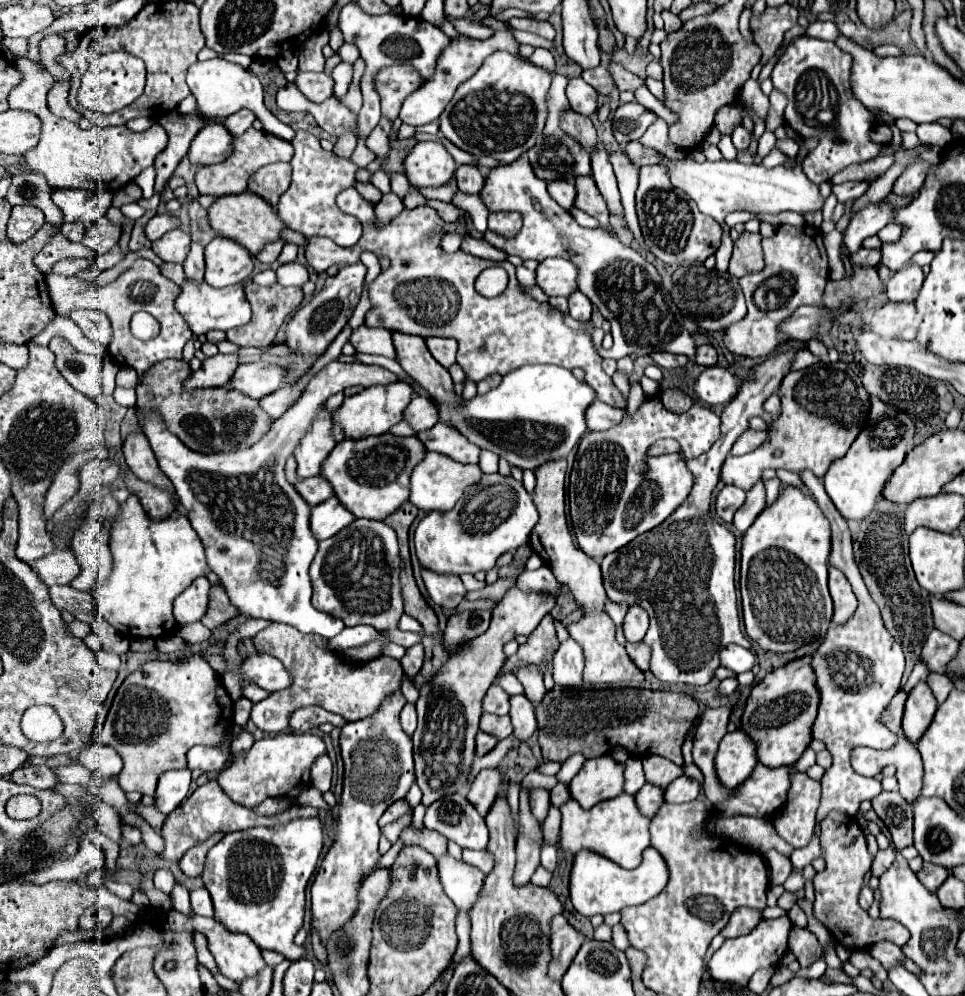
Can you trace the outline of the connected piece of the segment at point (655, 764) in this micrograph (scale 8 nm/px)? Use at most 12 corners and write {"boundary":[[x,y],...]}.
{"boundary":[[661,756],[643,758],[647,780],[665,788],[683,774]]}

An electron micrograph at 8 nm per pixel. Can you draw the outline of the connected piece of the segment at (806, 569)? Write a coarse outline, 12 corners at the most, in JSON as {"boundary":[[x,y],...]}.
{"boundary":[[787,486],[743,536],[747,636],[827,634],[831,532]]}

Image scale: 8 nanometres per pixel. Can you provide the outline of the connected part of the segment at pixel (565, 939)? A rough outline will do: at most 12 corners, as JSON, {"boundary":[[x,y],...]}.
{"boundary":[[563,916],[551,920],[549,976],[561,980],[587,938]]}

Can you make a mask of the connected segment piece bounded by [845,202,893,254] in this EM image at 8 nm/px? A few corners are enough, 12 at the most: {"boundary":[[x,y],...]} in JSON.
{"boundary":[[871,204],[845,230],[845,246],[855,254],[893,216],[887,204]]}

